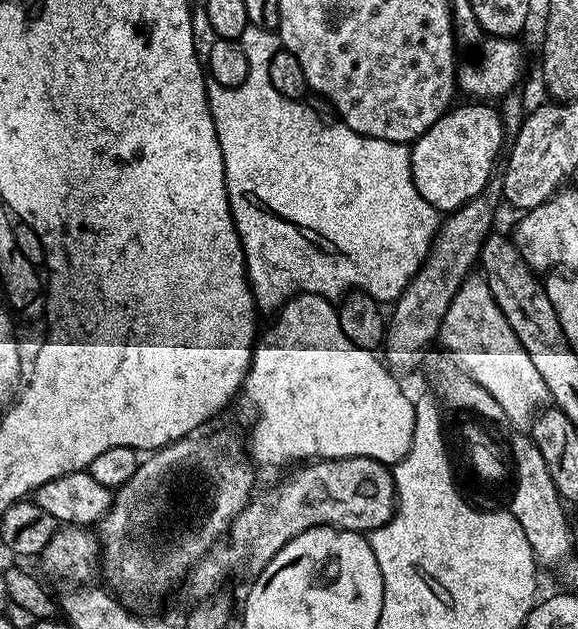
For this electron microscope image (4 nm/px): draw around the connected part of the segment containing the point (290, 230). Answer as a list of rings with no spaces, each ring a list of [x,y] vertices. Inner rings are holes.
[[[257,26],[248,27],[243,30],[238,41],[243,55],[246,56],[248,79],[237,90],[222,88],[218,83],[209,81],[208,107],[214,120],[216,139],[222,148],[228,203],[232,209],[232,219],[244,249],[244,268],[248,275],[248,284],[252,287],[252,298],[256,301],[257,311],[261,315],[268,313],[271,315],[273,312],[279,311],[288,299],[296,297],[298,292],[317,294],[329,300],[336,300],[349,292],[359,291],[359,293],[370,295],[378,304],[395,303],[400,293],[408,286],[410,279],[419,272],[420,265],[428,255],[428,247],[432,245],[432,240],[435,238],[436,231],[442,221],[438,211],[422,197],[414,184],[411,149],[403,142],[391,142],[390,140],[378,140],[370,136],[362,136],[343,124],[324,126],[323,120],[316,118],[315,112],[310,107],[303,106],[305,104],[303,101],[282,96],[278,92],[278,88],[274,88],[274,84],[268,82],[270,60],[282,48],[281,38],[277,31],[262,29]],[[252,38],[256,42],[264,42],[260,46],[260,54],[258,51],[252,50]]]

